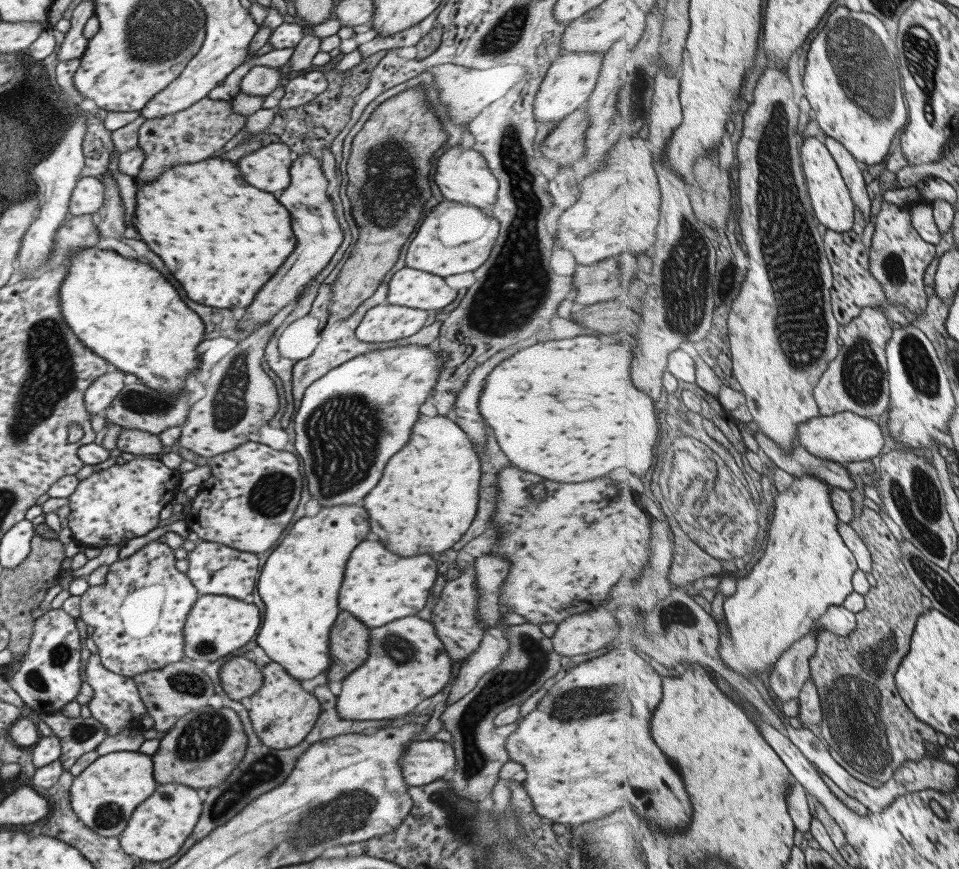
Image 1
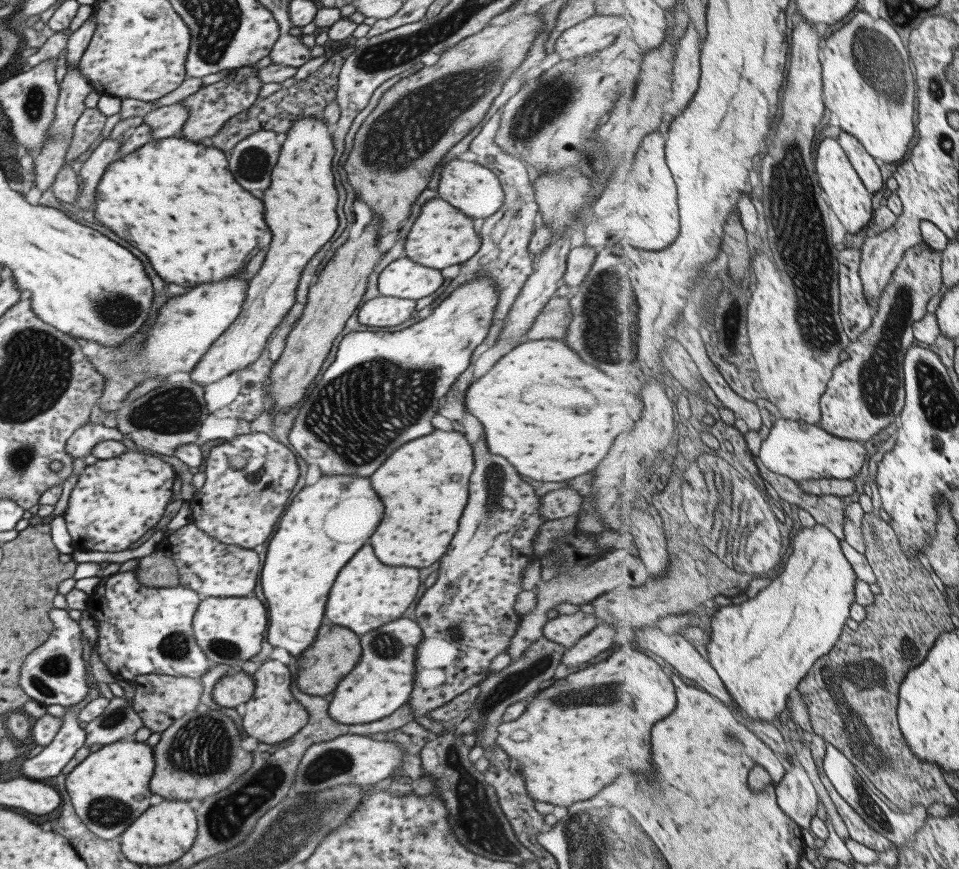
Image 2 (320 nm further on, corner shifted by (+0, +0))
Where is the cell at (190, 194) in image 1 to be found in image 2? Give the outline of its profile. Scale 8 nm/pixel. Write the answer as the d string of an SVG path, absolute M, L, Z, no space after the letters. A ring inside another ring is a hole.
M169 137L152 141L147 141L143 146L135 149L129 154L116 157L113 162L110 162L101 174L100 181L97 183L95 192L92 194L95 199L93 207L93 218L99 220L103 226L107 226L113 234L117 234L119 238L133 242L135 248L139 252L143 252L147 257L148 263L157 273L157 276L168 283L175 283L182 286L184 289L208 282L217 282L224 278L236 275L244 270L247 260L259 250L265 248L271 240L271 234L263 222L263 206L257 198L253 198L247 190L241 190L241 186L237 186L237 182L233 180L231 172L227 170L227 155L226 152L219 150L217 147L204 146L201 143L185 140L183 137Z

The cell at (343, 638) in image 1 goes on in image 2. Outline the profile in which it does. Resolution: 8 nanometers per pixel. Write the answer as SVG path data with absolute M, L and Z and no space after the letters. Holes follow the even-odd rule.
M323 624L317 630L315 642L305 648L301 652L301 656L296 658L297 676L295 676L295 684L301 692L305 694L313 694L313 696L325 696L329 692L333 692L335 684L349 672L353 670L355 662L359 660L359 642L357 636L351 630L345 630L341 626L333 626L333 624Z

